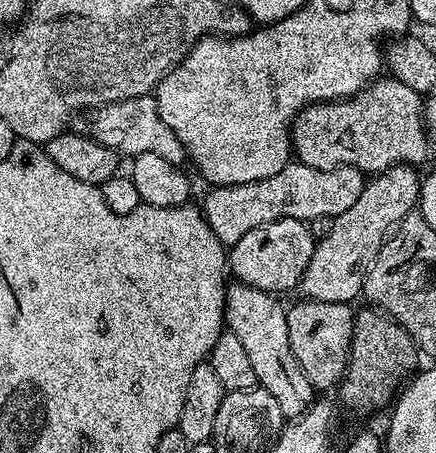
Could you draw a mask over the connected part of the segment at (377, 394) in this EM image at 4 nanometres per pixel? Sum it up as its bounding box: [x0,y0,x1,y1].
[339,307,419,413]

